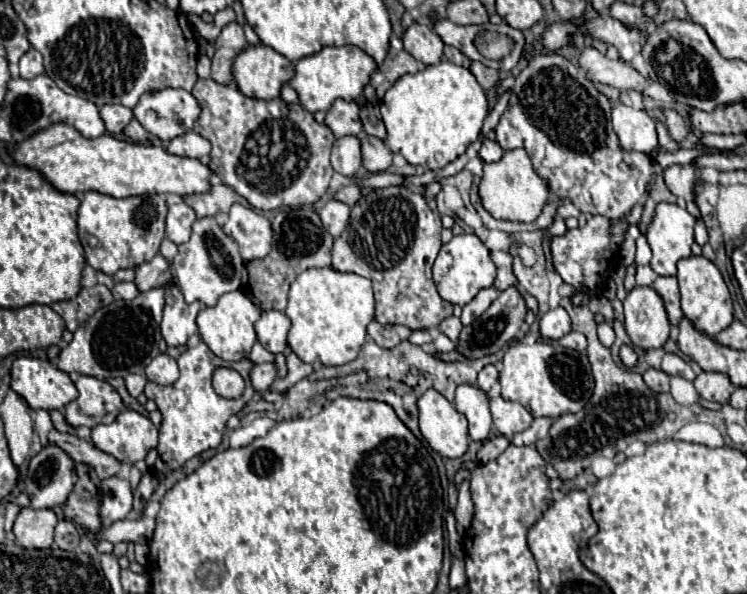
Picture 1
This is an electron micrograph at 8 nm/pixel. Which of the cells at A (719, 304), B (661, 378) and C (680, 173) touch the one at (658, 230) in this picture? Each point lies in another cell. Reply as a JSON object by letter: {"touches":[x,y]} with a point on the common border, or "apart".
{"A":{"touches":[678,261]},"B":"apart","C":{"touches":[688,211]}}

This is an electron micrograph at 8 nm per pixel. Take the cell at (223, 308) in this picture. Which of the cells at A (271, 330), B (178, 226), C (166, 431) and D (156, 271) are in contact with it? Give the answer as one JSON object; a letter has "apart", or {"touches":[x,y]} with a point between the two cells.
{"A":{"touches":[254,326]},"B":"apart","C":{"touches":[219,356]},"D":"apart"}

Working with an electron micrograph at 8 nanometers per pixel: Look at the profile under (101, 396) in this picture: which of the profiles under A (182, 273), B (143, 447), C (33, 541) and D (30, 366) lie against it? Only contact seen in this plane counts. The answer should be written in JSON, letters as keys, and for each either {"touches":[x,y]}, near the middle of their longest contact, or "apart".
{"A":"apart","B":{"touches":[108,422]},"C":"apart","D":{"touches":[75,398]}}

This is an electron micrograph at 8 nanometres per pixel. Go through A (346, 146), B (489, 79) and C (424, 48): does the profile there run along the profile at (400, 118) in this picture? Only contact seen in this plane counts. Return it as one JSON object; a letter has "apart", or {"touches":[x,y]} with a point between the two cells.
{"A":"apart","B":{"touches":[476,79]},"C":{"touches":[433,64]}}

